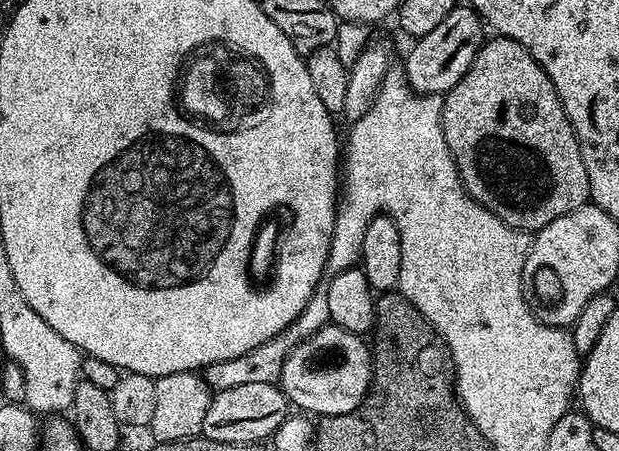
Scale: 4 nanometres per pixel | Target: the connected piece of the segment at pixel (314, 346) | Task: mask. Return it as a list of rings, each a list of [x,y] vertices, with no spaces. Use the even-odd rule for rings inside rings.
[[[325,322],[306,340],[292,345],[283,362],[279,387],[294,409],[314,417],[347,414],[358,408],[373,383],[373,353],[360,335]]]

